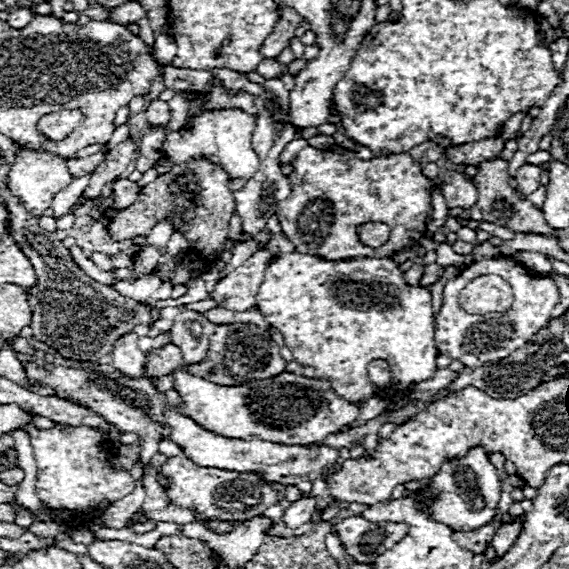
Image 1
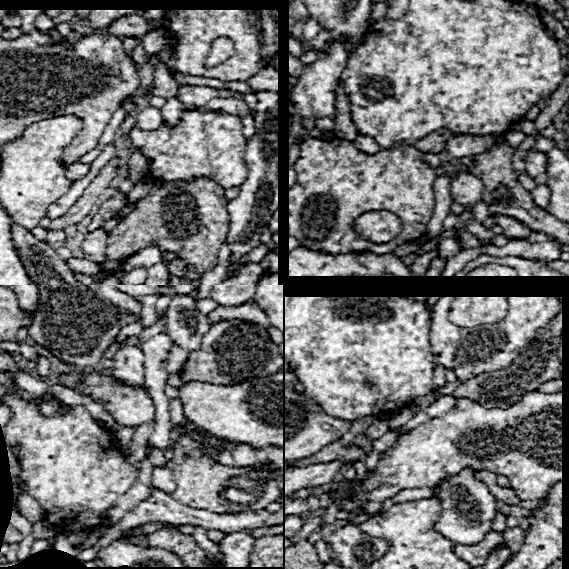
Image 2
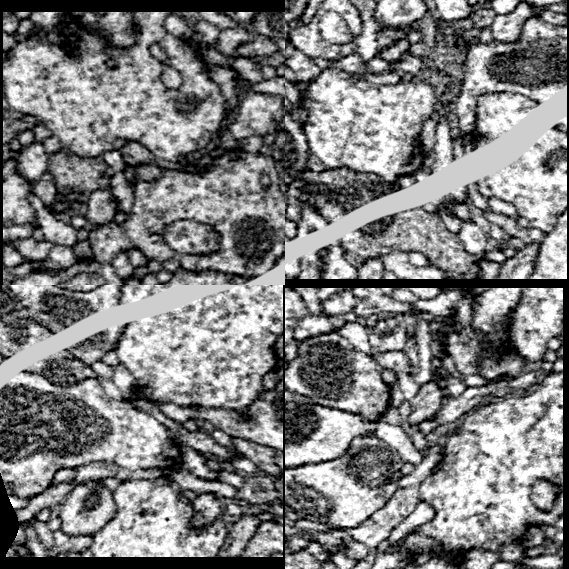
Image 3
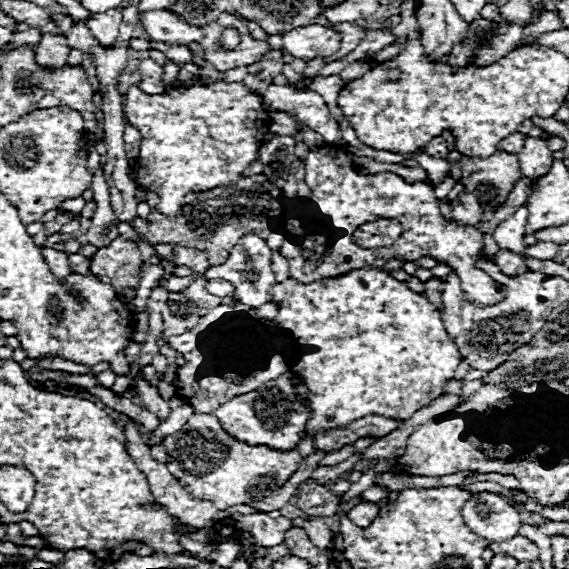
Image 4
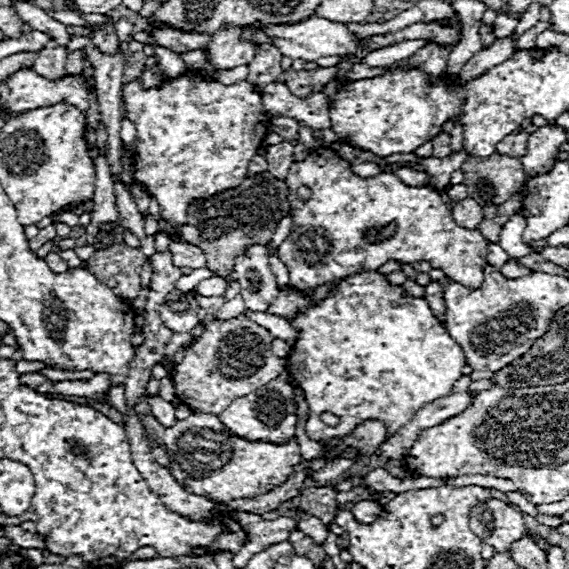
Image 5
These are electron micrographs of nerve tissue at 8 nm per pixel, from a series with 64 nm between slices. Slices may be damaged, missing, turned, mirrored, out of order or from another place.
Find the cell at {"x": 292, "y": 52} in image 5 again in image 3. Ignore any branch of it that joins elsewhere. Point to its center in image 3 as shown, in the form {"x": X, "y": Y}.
{"x": 260, "y": 46}

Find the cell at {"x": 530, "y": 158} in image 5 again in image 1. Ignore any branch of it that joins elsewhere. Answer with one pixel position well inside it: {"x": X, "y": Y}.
{"x": 528, "y": 177}

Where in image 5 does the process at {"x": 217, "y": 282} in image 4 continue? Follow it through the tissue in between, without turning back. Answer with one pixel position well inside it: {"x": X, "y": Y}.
{"x": 213, "y": 287}

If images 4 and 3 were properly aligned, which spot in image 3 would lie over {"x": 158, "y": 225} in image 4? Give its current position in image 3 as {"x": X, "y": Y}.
{"x": 412, "y": 228}

